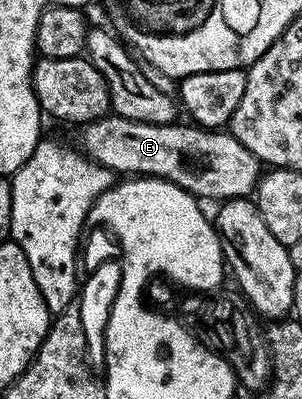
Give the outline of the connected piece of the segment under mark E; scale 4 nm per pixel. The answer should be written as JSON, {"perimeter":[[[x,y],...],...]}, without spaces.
{"perimeter":[[[109,113],[104,116],[103,119],[95,119],[92,123],[83,124],[79,128],[80,131],[80,145],[79,150],[83,152],[85,156],[91,159],[99,166],[104,166],[106,169],[119,173],[124,177],[151,177],[154,179],[165,179],[170,181],[174,185],[178,185],[182,189],[186,189],[190,194],[196,196],[201,201],[207,201],[207,199],[216,199],[215,201],[223,201],[225,199],[243,199],[251,196],[255,192],[256,184],[259,183],[262,174],[262,164],[259,159],[254,157],[254,153],[250,153],[250,149],[246,149],[244,145],[239,143],[234,136],[224,129],[209,129],[199,125],[187,125],[183,127],[183,122],[177,121],[174,123],[143,123],[142,121],[134,121],[133,119],[127,119],[121,115],[115,113]]]}

